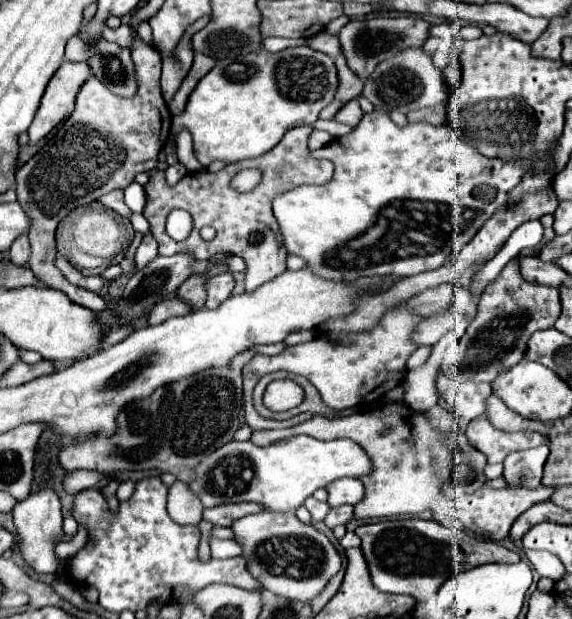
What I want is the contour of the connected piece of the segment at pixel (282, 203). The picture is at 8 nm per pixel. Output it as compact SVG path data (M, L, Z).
M372 111L366 113L360 123L356 125L356 129L352 129L348 135L342 135L338 139L334 139L332 143L312 151L314 157L322 157L322 159L330 159L334 163L334 177L330 183L322 185L322 187L314 187L314 185L304 185L304 187L296 187L288 193L282 193L274 199L274 215L278 219L280 225L280 233L284 237L284 245L288 249L290 255L300 255L306 259L308 267L314 269L314 273L318 273L320 277L326 279L344 279L344 281L356 281L360 277L374 277L374 275L398 275L398 277L410 277L410 275L418 275L422 271L430 271L430 269L438 269L442 267L450 255L454 255L456 249L460 249L462 245L466 245L474 233L478 233L478 229L492 217L494 211L498 211L504 203L506 197L510 193L510 189L514 185L518 185L518 181L522 179L522 165L518 163L508 163L502 159L490 159L480 155L472 145L466 145L466 141L462 141L460 137L456 137L454 129L450 129L450 125L430 125L430 123L408 123L404 129L396 127L392 123L392 119L382 113L382 111Z

